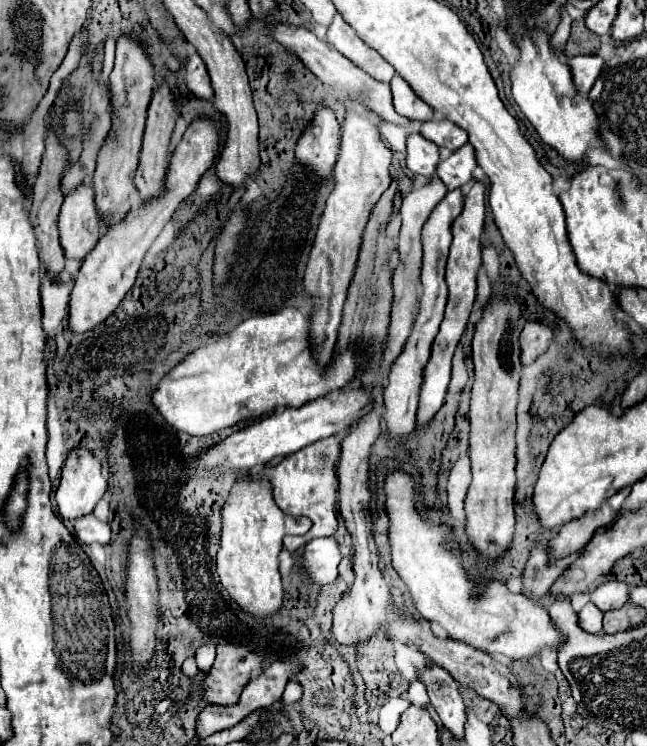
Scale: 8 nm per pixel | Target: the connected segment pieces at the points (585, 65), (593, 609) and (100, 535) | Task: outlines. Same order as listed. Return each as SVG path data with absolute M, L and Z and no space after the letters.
M576 55L576 57L568 57L566 59L570 69L572 69L572 83L576 85L576 89L580 89L580 93L588 93L588 89L594 85L596 77L600 75L600 69L604 65L602 57L598 55Z
M586 603L578 613L578 625L586 633L600 633L602 631L602 611L594 603Z
M94 515L80 517L74 521L74 535L80 543L86 543L86 545L92 545L92 543L108 545L110 543L110 525L98 521Z

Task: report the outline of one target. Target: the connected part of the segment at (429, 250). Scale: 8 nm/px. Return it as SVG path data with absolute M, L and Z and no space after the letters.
M460 189L448 191L446 197L436 205L432 215L428 217L424 229L422 229L422 245L424 245L424 265L422 265L422 295L418 301L418 313L416 321L412 327L412 333L404 345L402 355L394 361L392 371L388 375L388 385L384 387L384 423L386 423L386 435L388 439L402 439L408 437L414 431L414 417L418 409L418 389L422 383L422 369L430 357L430 347L432 341L438 333L444 307L446 307L446 281L444 281L444 267L446 267L446 257L448 257L448 247L452 241L452 223L460 215L464 205Z

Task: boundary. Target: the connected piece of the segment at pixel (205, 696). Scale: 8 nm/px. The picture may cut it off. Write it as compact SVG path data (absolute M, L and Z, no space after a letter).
M222 643L216 645L216 661L212 669L202 679L202 701L208 705L238 705L240 693L244 691L244 685L264 669L264 655L258 655L256 649L248 649L248 645L236 645L236 643Z

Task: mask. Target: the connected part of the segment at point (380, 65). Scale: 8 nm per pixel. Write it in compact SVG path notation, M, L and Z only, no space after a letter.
M340 13L334 15L334 21L330 23L326 37L328 37L328 43L332 47L336 47L336 51L340 51L344 57L348 57L354 65L364 69L374 79L378 79L382 83L388 83L392 79L392 75L394 75L392 65L388 65L376 51L372 51L362 41L356 35L356 31L340 17Z

